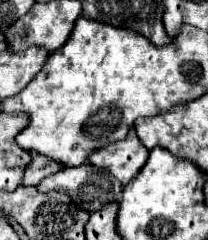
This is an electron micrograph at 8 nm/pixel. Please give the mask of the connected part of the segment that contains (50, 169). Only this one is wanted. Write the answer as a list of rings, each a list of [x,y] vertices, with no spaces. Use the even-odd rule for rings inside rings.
[[[35,155],[35,157],[31,159],[31,163],[27,165],[27,169],[25,169],[23,185],[25,185],[25,187],[35,187],[35,185],[39,185],[41,179],[45,179],[47,175],[57,173],[59,169],[61,169],[59,163],[53,163],[51,159],[47,159],[47,157],[43,157],[43,155]]]

